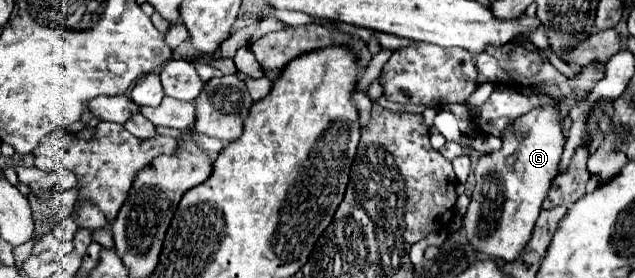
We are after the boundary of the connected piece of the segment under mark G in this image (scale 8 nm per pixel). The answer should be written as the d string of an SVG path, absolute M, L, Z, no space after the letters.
M591 62L583 66L575 78L569 78L569 94L555 98L547 106L533 108L531 112L519 116L515 124L509 124L501 136L501 150L493 150L479 158L475 166L475 190L463 224L467 228L467 240L477 252L491 258L503 258L507 262L515 260L531 238L535 220L541 212L541 202L545 200L553 178L559 174L559 162L567 134L563 130L563 120L569 118L569 110L583 102L593 86L605 76L603 62Z

